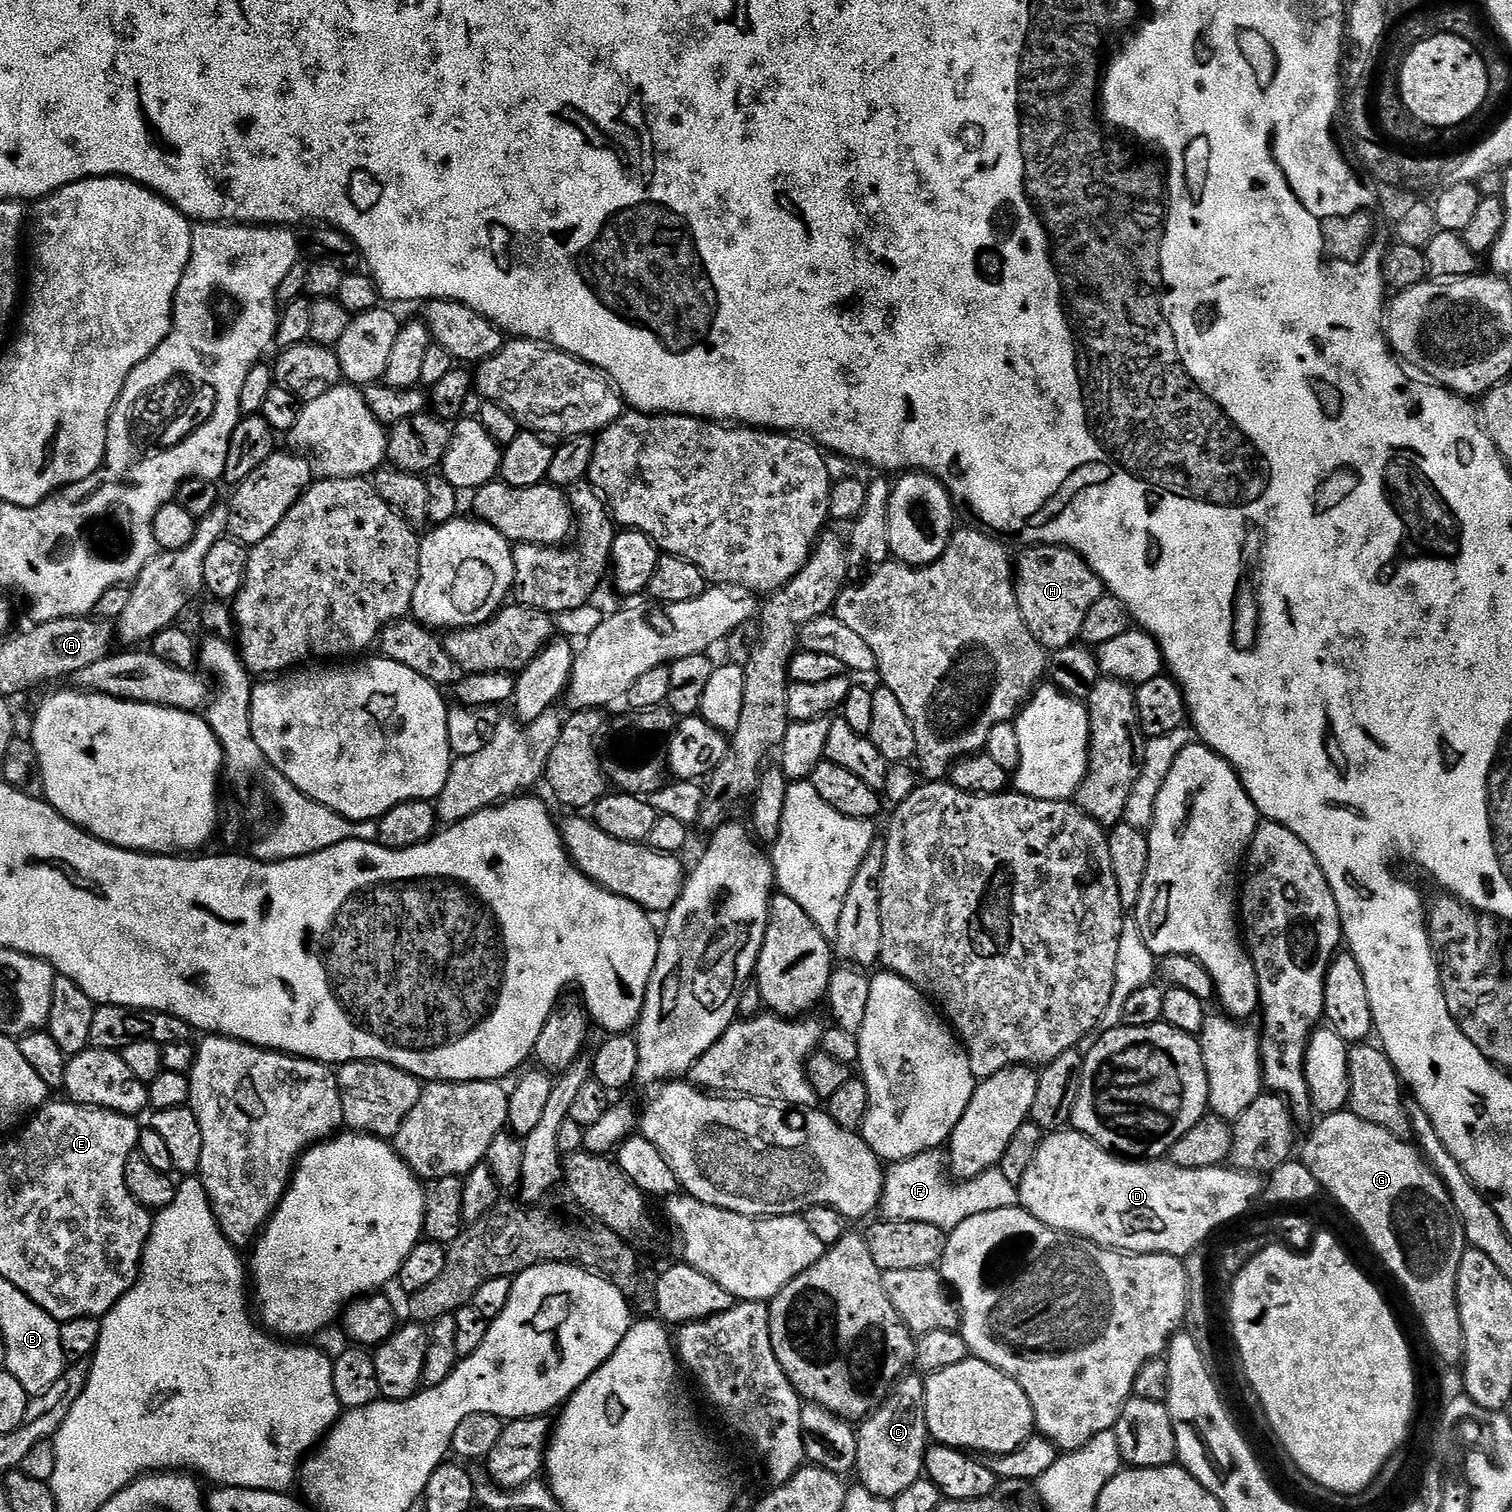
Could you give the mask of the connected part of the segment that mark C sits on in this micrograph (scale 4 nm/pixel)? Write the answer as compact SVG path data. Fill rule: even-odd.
M908 1374L892 1389L888 1399L859 1425L856 1433L858 1458L854 1476L858 1484L880 1499L896 1500L924 1476L924 1459L930 1447L924 1380Z

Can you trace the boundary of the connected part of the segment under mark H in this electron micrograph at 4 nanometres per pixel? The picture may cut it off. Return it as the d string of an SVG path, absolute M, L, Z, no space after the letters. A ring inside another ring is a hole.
M1058 544L1028 546L1014 560L1014 583L1022 618L1036 641L1049 653L1068 648L1080 640L1082 622L1090 606L1105 595L1106 589L1083 558Z

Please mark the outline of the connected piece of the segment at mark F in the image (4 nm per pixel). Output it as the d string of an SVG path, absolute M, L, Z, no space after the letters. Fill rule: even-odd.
M933 1150L912 1156L909 1160L897 1160L885 1171L884 1197L880 1200L879 1215L885 1220L902 1222L930 1222L945 1230L958 1227L974 1214L990 1214L990 1210L1006 1210L1019 1205L1017 1185L1000 1172L999 1167L978 1174L972 1180L951 1182L950 1169L943 1151Z

